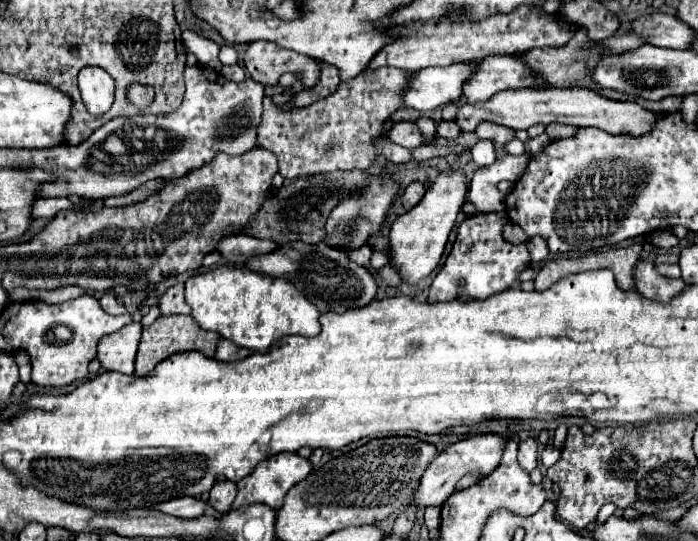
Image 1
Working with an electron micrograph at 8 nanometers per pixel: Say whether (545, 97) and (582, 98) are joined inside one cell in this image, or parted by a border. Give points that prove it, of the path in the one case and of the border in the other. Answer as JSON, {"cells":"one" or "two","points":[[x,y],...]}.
{"cells":"one","points":[[566,98]]}

